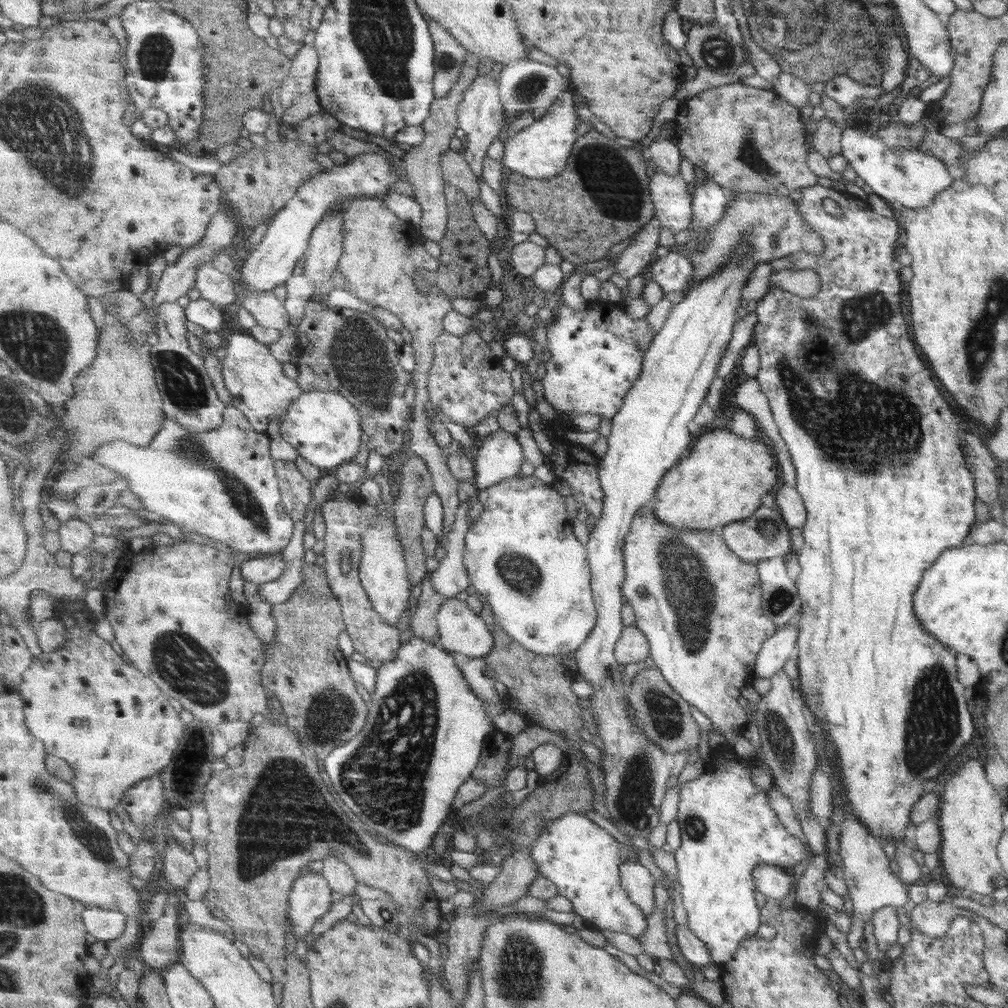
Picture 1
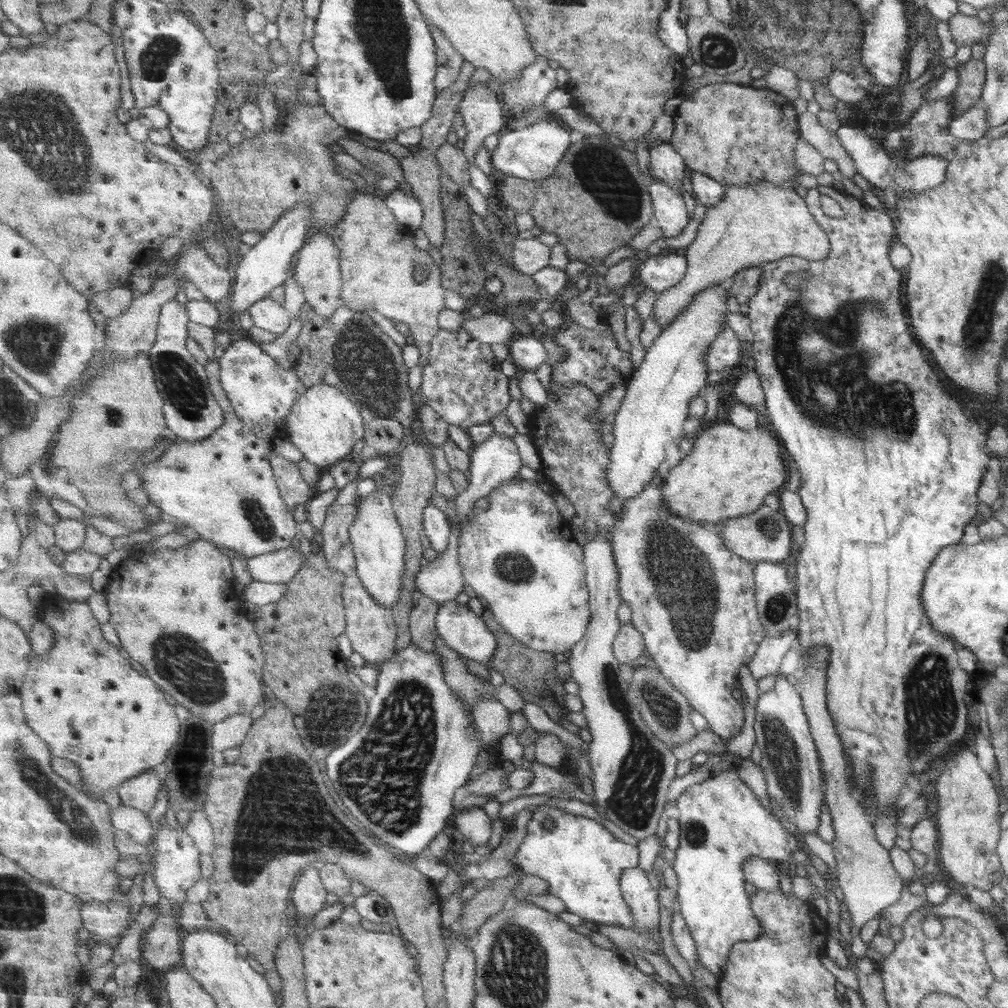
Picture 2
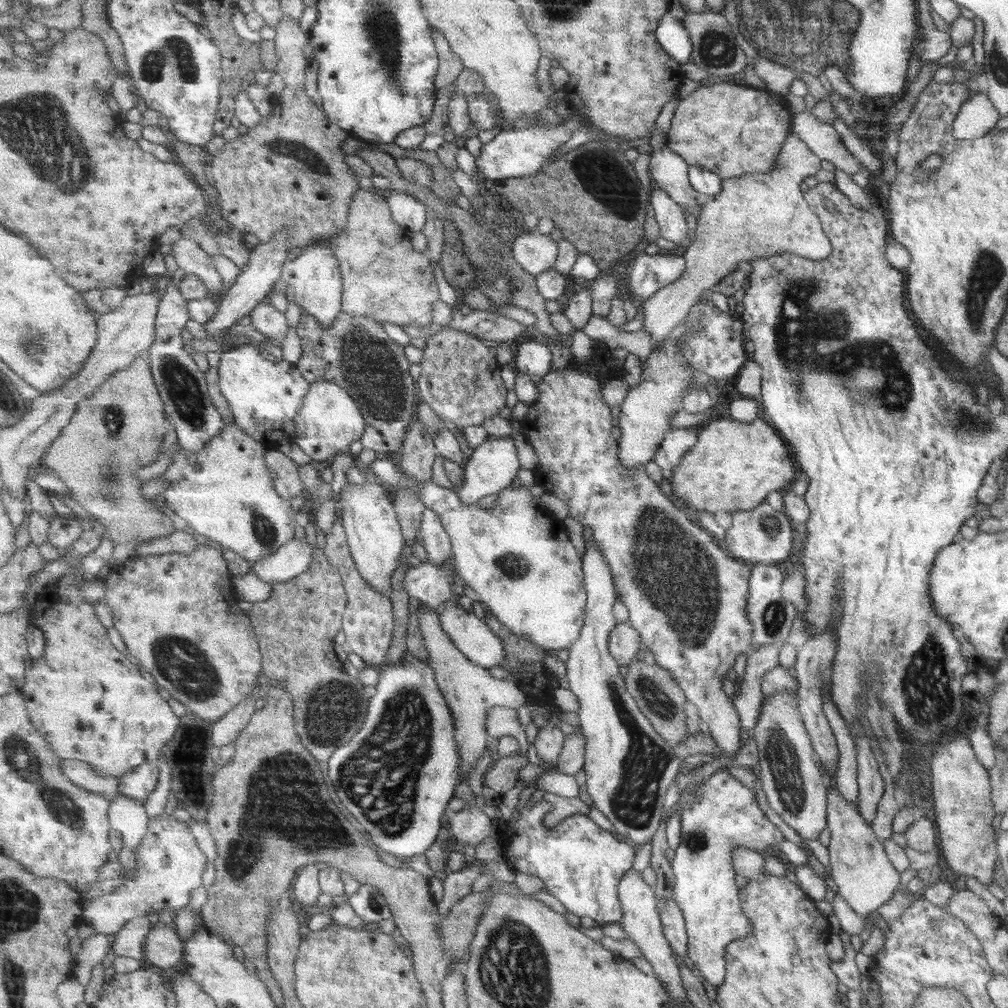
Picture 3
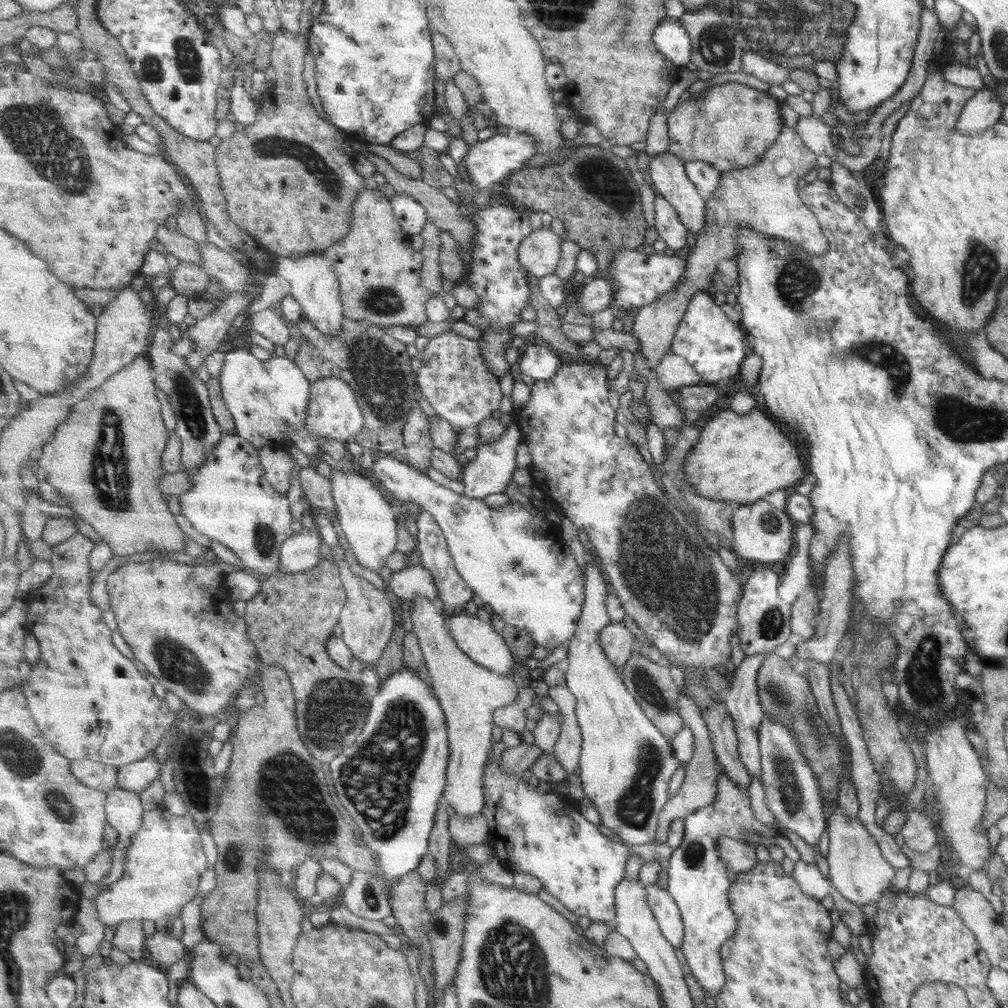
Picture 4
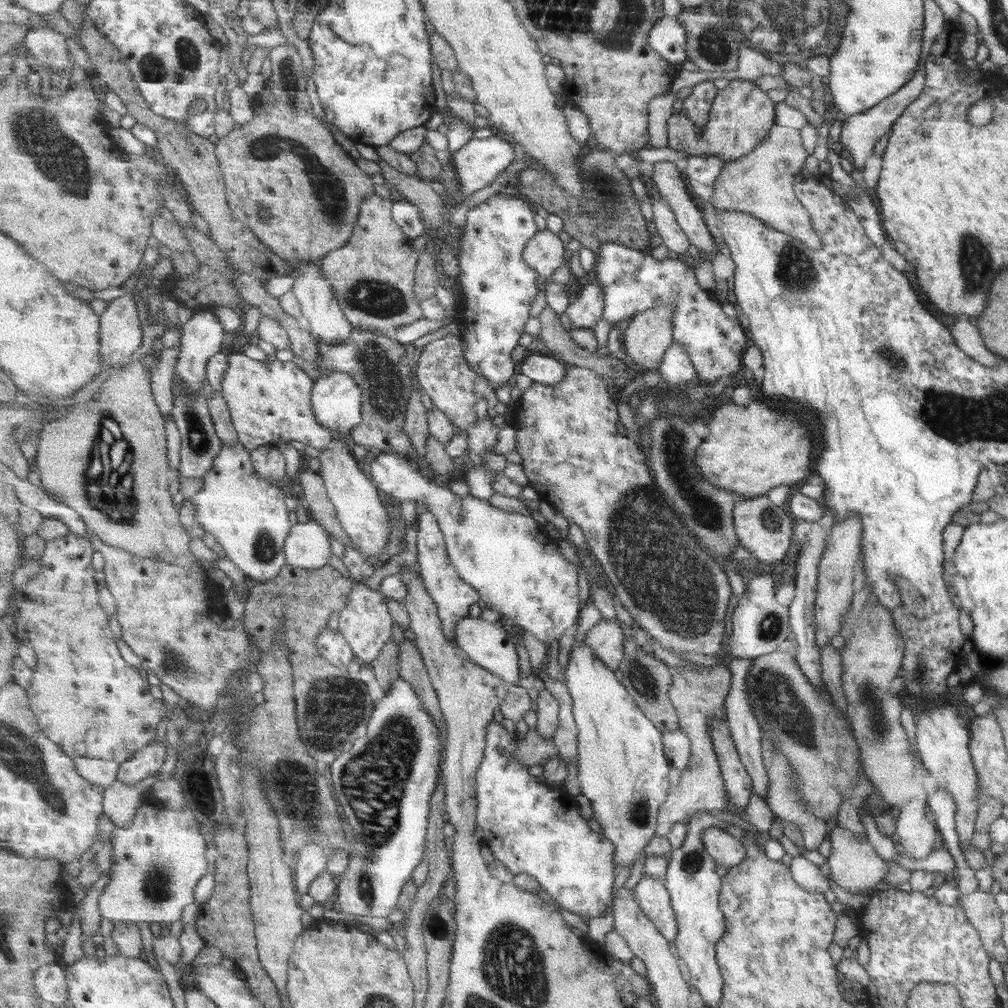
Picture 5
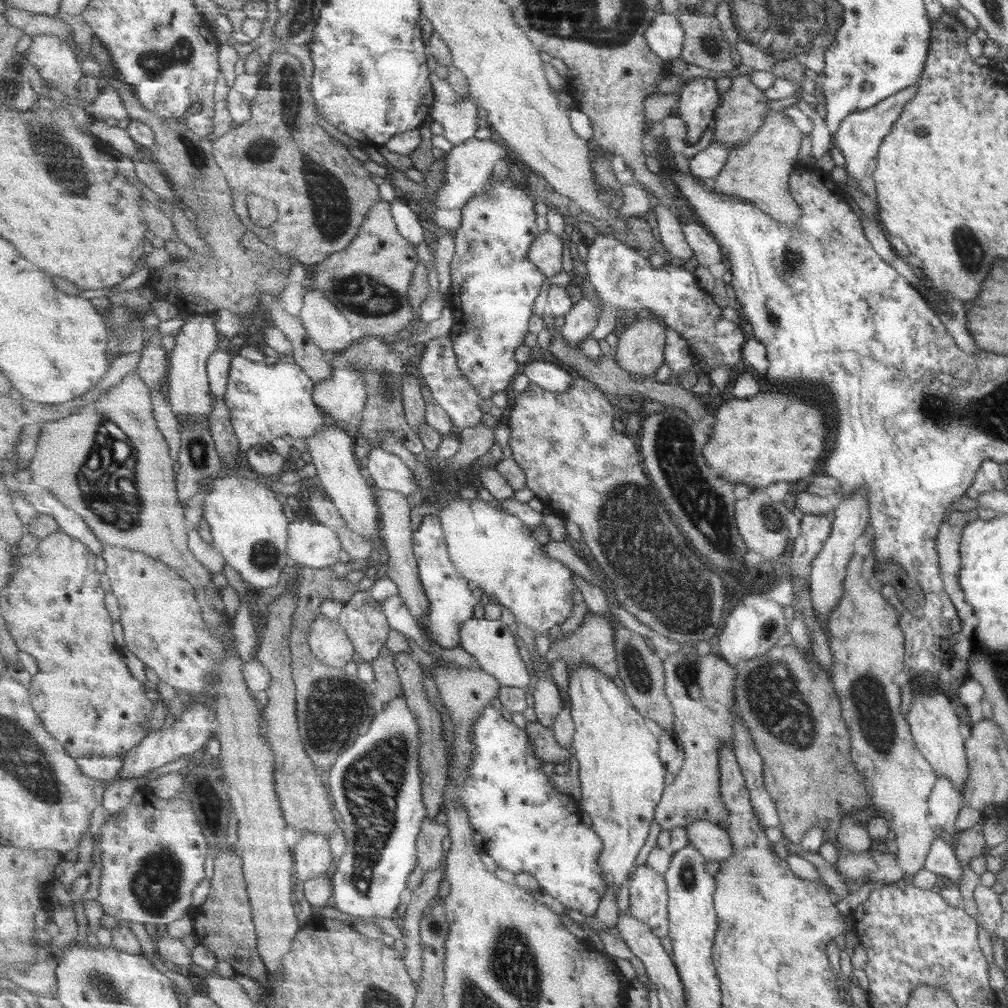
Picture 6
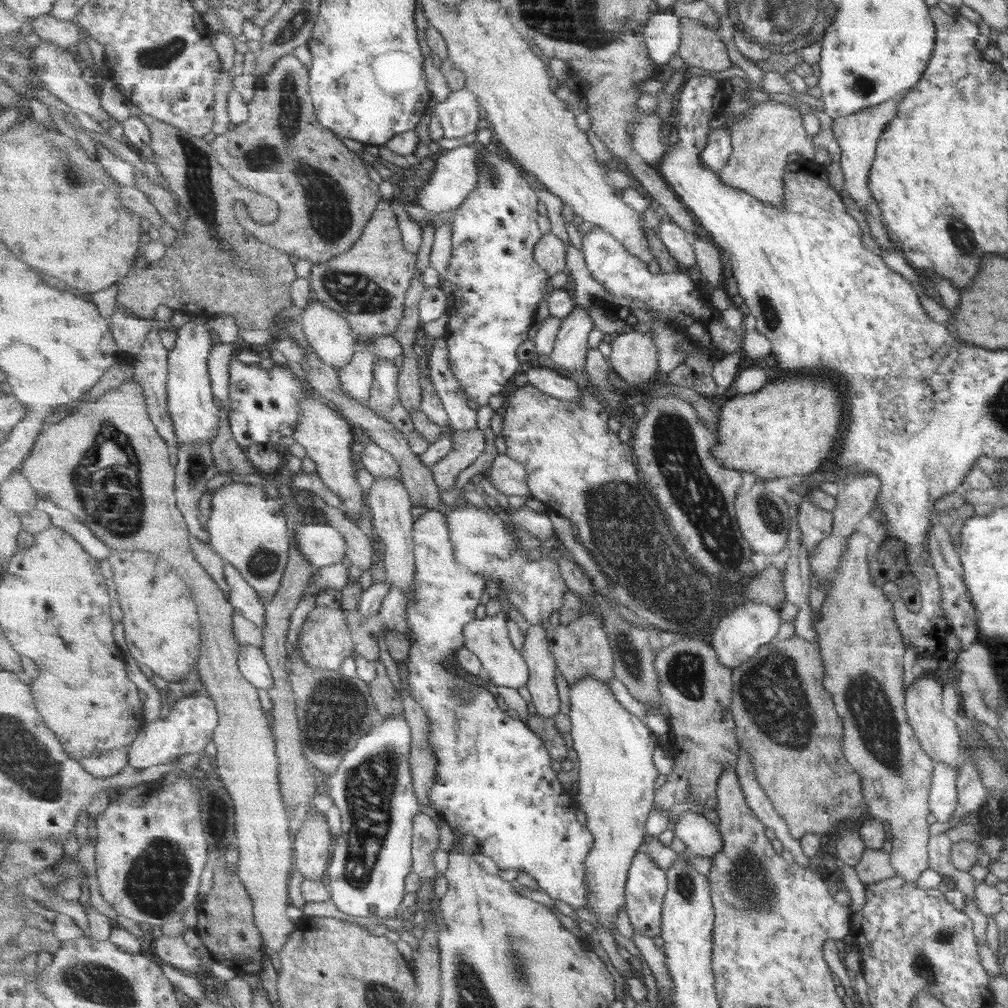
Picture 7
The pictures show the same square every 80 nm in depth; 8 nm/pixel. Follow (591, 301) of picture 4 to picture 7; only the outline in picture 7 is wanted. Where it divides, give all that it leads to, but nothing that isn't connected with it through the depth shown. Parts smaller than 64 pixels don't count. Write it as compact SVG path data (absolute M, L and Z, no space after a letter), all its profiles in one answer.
M576 306L562 319L561 329L557 334L552 362L573 374L587 372L589 336L593 333L593 320L587 309Z

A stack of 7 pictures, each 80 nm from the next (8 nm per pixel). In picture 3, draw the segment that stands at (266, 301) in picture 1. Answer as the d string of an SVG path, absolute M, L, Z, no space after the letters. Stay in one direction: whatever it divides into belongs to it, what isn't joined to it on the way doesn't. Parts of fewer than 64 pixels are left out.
M259 303L249 316L254 328L271 342L283 340L289 332L287 316L270 303Z

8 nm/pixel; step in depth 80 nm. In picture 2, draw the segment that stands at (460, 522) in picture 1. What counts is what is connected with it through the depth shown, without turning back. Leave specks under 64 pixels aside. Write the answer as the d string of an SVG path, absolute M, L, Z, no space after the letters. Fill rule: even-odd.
M493 433L489 440L472 447L470 483L467 490L458 493L456 497L456 516L458 520L465 522L468 516L475 511L476 502L482 498L489 497L499 487L511 482L520 474L522 458L519 454L517 443L512 437L506 437L499 433ZM451 529L450 546L423 566L416 578L421 596L432 598L439 606L455 600L466 584L460 563L460 530Z

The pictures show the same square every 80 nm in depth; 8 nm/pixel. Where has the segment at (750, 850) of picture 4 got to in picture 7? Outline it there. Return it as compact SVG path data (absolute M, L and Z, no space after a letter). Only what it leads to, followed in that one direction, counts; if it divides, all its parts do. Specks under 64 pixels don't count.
M687 812L678 820L671 823L675 836L681 838L687 845L688 851L702 857L714 858L721 850L719 827L707 817L695 812Z

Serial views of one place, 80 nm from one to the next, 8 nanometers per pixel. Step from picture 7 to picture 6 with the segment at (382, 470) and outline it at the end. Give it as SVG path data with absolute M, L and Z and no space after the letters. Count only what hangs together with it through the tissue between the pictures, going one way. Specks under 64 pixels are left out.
M371 445L364 465L372 476L374 486L378 488L394 489L405 496L415 494L420 488L409 466L400 456L389 452L383 446Z

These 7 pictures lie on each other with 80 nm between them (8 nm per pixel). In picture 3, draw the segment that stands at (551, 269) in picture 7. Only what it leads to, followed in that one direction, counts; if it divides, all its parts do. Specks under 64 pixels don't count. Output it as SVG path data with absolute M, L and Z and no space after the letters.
M525 232L515 240L514 258L523 269L535 276L545 270L555 269L558 256L559 244L550 234Z

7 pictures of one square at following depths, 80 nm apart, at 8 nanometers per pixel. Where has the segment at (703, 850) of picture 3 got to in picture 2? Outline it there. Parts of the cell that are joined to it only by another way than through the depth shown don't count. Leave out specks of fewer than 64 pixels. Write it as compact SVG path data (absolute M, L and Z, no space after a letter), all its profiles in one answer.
M736 768L725 770L691 785L677 801L681 836L673 868L680 882L680 912L697 944L699 963L710 970L716 978L724 969L729 949L741 942L754 940L759 932L757 918L750 909L749 896L743 889L745 873L742 871L742 864L748 856L758 856L775 862L789 862L792 858L791 853L797 849L796 840L771 818L771 814L757 802L751 790L737 778L735 771Z

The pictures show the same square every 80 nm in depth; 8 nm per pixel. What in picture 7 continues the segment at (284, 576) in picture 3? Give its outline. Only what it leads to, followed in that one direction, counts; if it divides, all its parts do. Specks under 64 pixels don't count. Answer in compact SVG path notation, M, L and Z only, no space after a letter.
M304 524L294 528L298 549L318 567L341 563L346 558L345 537L335 527Z

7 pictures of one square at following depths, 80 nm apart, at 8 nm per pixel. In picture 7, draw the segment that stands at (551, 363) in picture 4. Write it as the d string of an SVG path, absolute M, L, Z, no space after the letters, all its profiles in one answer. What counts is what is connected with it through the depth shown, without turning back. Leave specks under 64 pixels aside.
M533 363L525 368L525 375L529 383L544 393L562 401L582 403L582 390L577 383L551 368L540 367Z

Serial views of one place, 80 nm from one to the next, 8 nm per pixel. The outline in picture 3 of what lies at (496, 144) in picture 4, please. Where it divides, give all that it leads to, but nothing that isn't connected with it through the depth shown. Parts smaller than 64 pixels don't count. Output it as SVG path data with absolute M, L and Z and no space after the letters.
M566 121L554 127L535 125L501 130L493 140L481 146L480 156L476 159L482 180L491 187L494 181L537 175L551 161L549 156L555 154L555 150L561 148L571 138L571 134L571 126Z

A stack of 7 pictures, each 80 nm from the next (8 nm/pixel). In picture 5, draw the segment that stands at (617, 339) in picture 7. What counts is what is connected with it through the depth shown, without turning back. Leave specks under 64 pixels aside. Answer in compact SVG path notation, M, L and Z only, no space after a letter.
M661 305L632 317L624 331L625 360L633 361L645 372L659 368L667 349L674 343L675 309Z

